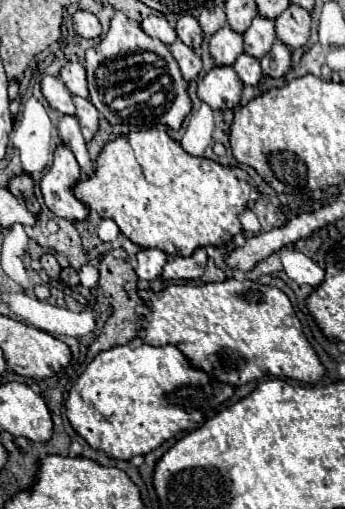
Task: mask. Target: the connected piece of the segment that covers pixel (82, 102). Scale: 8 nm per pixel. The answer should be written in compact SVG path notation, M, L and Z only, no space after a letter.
M74 96L74 106L76 106L76 118L80 122L80 128L82 128L82 134L84 134L84 140L90 142L92 136L98 132L98 110L94 108L94 104L86 98L78 98Z

